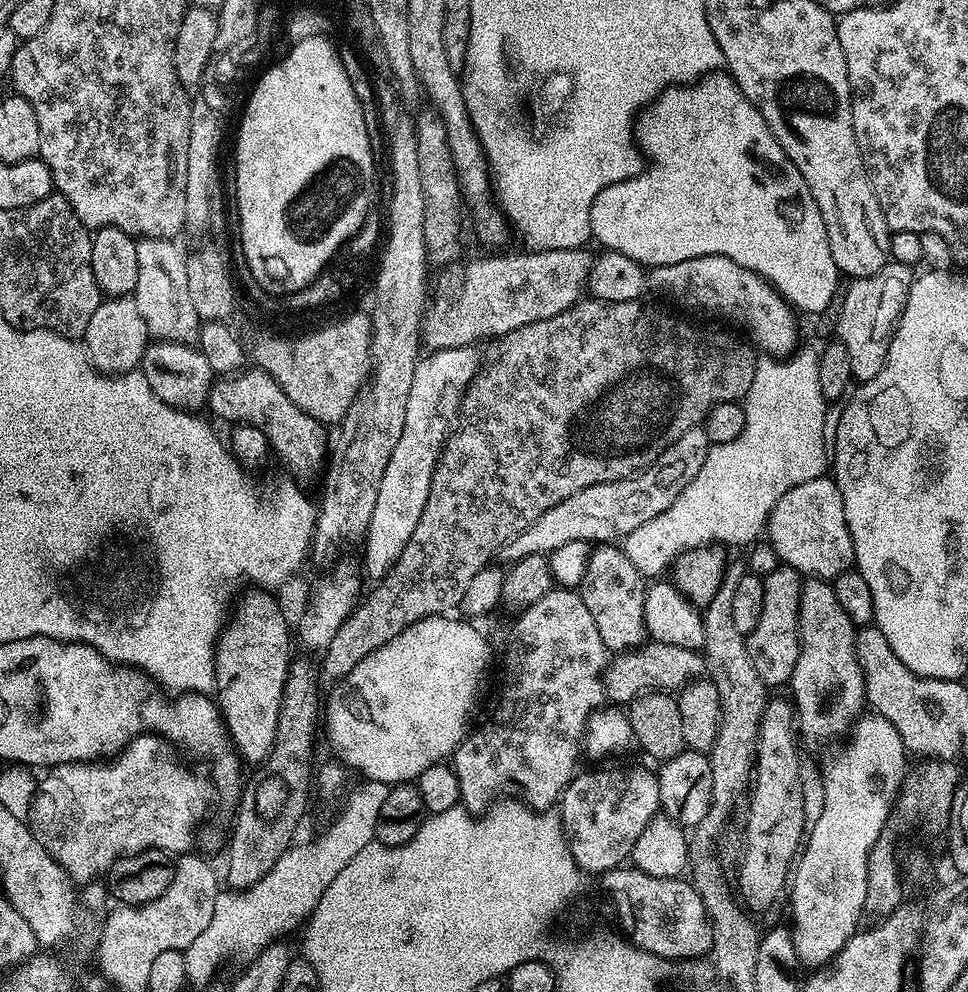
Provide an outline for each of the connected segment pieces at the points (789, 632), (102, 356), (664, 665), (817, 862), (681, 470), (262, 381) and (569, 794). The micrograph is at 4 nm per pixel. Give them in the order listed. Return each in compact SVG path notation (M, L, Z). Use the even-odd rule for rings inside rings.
M781 562L774 570L762 577L766 598L762 601L762 618L758 626L747 636L750 662L767 686L787 685L794 674L800 649L800 599L805 577L796 568Z
M113 296L101 299L98 310L90 317L90 326L86 326L82 337L83 347L93 368L106 376L131 374L141 367L144 351L148 349L150 337L146 318L138 310L132 296Z
M648 642L643 645L642 650L625 650L613 655L602 675L605 691L611 699L613 696L616 700L631 702L645 690L679 689L688 684L690 678L703 677L705 672L705 657L699 651L679 648L673 644Z
M877 714L861 715L847 740L848 745L824 768L824 805L820 808L820 817L817 818L816 825L813 828L811 825L807 833L806 843L795 861L794 875L790 880L793 920L790 931L796 959L801 965L827 965L836 959L848 939L857 932L859 924L856 923L859 922L860 915L864 912L864 903L868 900L868 859L872 849L885 835L884 823L892 812L892 803L895 800L897 803L905 787L904 771L908 768L910 756L905 751L898 730L890 721Z
M697 426L686 430L678 442L674 442L656 461L643 472L627 476L624 480L602 482L594 486L586 486L586 490L578 490L570 498L558 502L546 514L537 518L525 532L508 541L502 549L502 556L508 562L526 558L527 555L545 555L558 546L566 546L566 542L616 542L628 536L638 526L650 522L650 518L658 518L676 499L682 490L702 470L708 457L710 441L703 427Z
M255 366L235 374L224 374L213 379L208 389L207 411L212 411L220 420L229 420L229 425L249 424L257 427L266 436L269 449L293 472L297 481L305 482L324 464L328 452L328 436L325 425L314 419L306 410L294 406L290 398L266 374Z
M648 768L582 772L573 775L564 789L558 801L558 815L570 841L577 869L584 874L601 874L621 867L631 857L639 835L661 811L657 773Z

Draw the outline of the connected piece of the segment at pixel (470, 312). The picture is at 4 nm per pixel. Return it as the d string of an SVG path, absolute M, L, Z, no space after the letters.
M584 246L572 249L546 249L544 251L524 250L524 253L522 253L521 256L484 256L481 260L470 261L460 272L460 285L454 289L448 284L444 285L443 288L437 290L437 296L442 298L445 294L450 294L438 301L434 306L430 307L429 305L423 309L423 343L432 350L476 346L476 343L478 343L479 340L488 340L491 336L493 336L493 338L499 338L506 334L510 334L514 330L518 330L522 326L530 326L530 322L542 322L546 318L554 318L554 314L562 314L566 310L570 310L575 304L580 303L588 287L588 275L590 274L590 266L592 265L594 256L593 253L590 254L587 250L588 248Z

